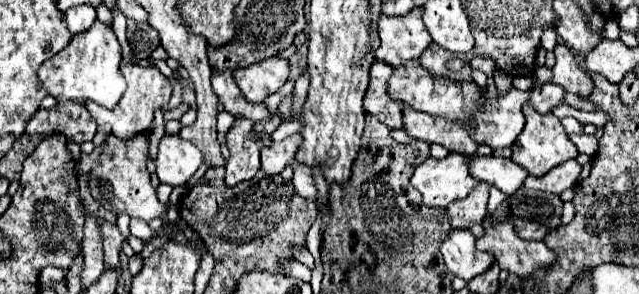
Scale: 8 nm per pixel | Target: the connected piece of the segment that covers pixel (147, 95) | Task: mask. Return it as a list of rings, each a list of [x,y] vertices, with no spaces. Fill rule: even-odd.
[[[121,63],[120,71],[127,82],[127,89],[125,89],[125,93],[123,93],[119,105],[109,111],[109,109],[105,109],[105,107],[101,107],[101,105],[89,103],[87,109],[89,109],[91,117],[93,117],[99,125],[109,123],[115,137],[119,137],[119,139],[129,139],[129,137],[133,137],[133,135],[137,135],[137,133],[149,131],[151,121],[153,121],[153,113],[155,113],[157,109],[161,109],[161,107],[171,99],[173,83],[171,83],[157,67],[142,67],[141,65]]]

